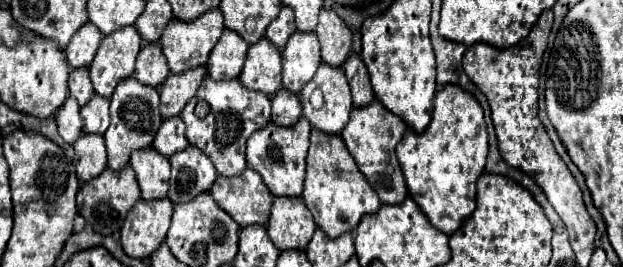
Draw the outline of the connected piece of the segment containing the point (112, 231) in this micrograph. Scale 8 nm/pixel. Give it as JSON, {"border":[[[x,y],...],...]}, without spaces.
{"border":[[[125,166],[119,172],[107,168],[101,176],[81,186],[81,190],[77,192],[77,210],[95,228],[95,232],[103,236],[117,236],[127,212],[135,206],[139,198],[141,198],[141,192],[139,192],[139,184],[131,166]]]}

